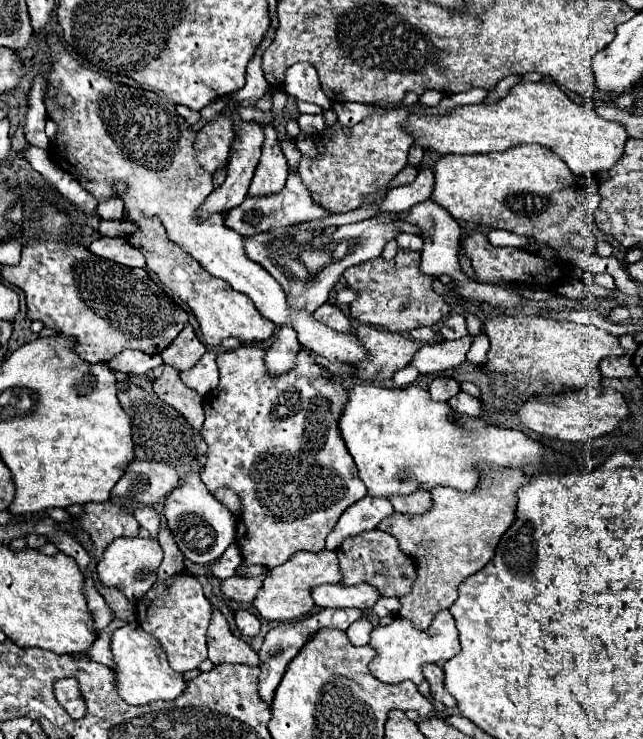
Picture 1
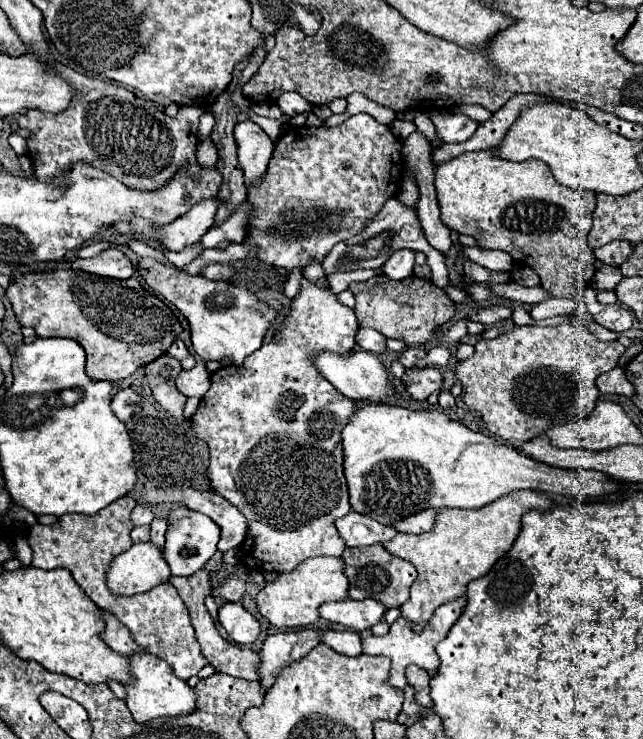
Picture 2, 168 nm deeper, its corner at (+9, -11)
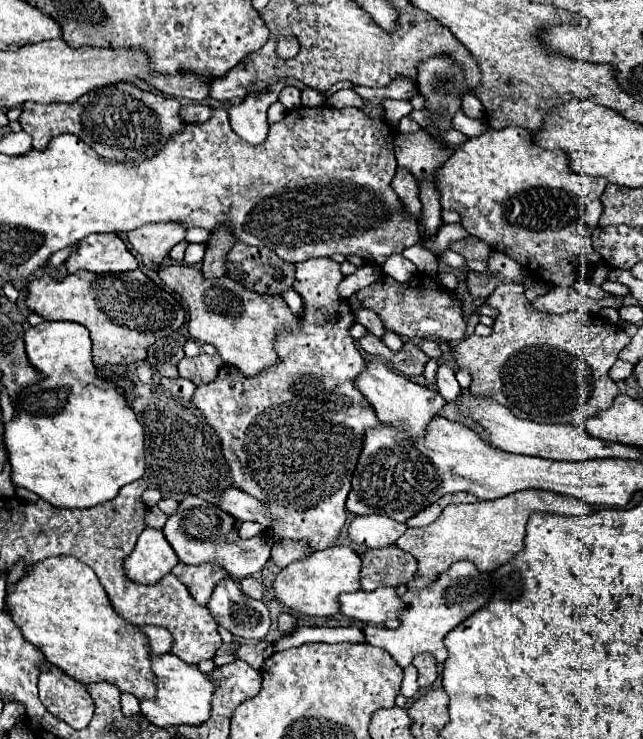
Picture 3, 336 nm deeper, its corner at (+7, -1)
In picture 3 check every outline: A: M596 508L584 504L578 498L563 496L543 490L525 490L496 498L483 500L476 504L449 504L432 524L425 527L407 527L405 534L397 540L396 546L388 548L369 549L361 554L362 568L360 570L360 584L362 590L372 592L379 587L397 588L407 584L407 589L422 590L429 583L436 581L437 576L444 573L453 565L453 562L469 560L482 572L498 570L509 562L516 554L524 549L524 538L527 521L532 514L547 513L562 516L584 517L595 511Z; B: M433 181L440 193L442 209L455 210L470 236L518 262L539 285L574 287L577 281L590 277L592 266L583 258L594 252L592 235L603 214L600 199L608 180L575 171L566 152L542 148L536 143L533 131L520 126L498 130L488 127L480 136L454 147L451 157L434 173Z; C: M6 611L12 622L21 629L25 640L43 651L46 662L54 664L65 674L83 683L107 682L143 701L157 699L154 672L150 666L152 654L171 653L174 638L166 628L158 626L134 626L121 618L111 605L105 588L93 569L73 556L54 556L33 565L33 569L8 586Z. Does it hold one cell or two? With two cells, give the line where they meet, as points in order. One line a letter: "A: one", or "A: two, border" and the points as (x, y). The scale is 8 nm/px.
A: two, border (396, 546), (408, 552), (417, 562), (416, 574), (406, 583)
B: one
C: two, border (140, 627), (139, 629), (147, 638), (152, 653)

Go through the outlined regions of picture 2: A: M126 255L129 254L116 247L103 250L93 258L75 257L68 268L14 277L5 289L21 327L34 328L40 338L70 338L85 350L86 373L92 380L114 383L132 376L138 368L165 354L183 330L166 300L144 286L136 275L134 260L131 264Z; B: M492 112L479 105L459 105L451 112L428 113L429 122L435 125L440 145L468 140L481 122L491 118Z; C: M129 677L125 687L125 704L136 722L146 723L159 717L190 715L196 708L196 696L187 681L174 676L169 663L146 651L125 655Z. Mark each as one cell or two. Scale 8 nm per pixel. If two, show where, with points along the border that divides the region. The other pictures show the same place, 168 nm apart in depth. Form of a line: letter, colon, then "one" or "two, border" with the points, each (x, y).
A: two, border (71, 265), (74, 269), (117, 279), (124, 279), (135, 275)
B: two, border (451, 112), (464, 113), (480, 122)
C: one

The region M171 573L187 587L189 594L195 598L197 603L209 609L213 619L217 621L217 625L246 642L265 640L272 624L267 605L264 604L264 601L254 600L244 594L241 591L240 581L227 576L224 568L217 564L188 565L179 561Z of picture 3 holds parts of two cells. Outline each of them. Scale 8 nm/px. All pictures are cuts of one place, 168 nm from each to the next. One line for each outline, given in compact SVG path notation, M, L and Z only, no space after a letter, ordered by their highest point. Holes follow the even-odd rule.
M179 561L171 573L187 587L195 601L203 606L209 602L216 584L227 577L224 568L210 563L188 565Z
M227 576L213 588L213 594L206 604L207 609L217 625L222 626L233 636L244 639L246 642L258 641L267 637L269 627L271 627L271 617L269 609L264 601L254 600L241 591L240 581Z

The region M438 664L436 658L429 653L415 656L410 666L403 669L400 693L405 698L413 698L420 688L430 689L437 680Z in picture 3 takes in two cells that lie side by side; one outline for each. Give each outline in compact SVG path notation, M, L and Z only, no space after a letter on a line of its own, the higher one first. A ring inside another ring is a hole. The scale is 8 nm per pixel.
M429 653L415 656L413 666L418 670L418 684L420 688L430 689L437 680L438 664L436 658Z
M411 663L403 669L404 678L401 681L400 693L405 696L405 698L413 698L420 690L418 684L418 670Z

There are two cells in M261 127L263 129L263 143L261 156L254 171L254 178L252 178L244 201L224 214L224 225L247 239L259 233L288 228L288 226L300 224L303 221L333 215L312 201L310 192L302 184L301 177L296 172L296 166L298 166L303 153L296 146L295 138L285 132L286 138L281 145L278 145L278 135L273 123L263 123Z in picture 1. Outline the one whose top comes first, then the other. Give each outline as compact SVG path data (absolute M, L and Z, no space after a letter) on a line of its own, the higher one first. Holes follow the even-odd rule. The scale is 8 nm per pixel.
M263 123L261 127L263 129L261 156L247 193L251 197L280 193L289 174L287 156L278 145L278 135L273 123Z
M284 133L285 139L282 141L280 147L285 156L287 156L289 174L280 193L274 193L272 195L263 195L260 197L251 197L247 195L244 201L233 209L230 209L224 214L224 225L231 231L235 231L238 235L244 239L255 236L259 233L267 233L275 231L275 229L288 228L288 226L303 223L303 221L311 221L312 219L320 219L322 217L329 217L333 213L329 213L326 209L316 205L312 201L310 192L307 191L306 186L302 184L299 173L296 172L296 166L303 154L296 146L295 138Z

